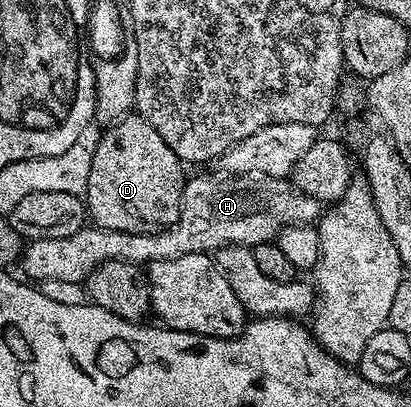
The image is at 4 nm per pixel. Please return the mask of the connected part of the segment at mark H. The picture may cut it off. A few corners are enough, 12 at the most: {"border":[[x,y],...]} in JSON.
{"border":[[200,173],[159,233],[85,227],[28,241],[32,283],[84,283],[108,260],[144,267],[311,225],[291,180]]}

